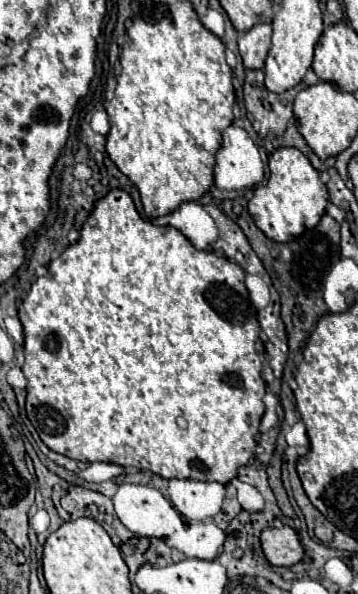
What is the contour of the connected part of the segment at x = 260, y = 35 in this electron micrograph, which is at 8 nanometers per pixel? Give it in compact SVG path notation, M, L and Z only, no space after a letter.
M257 25L239 35L239 53L245 69L263 69L267 51L271 47L271 25Z

